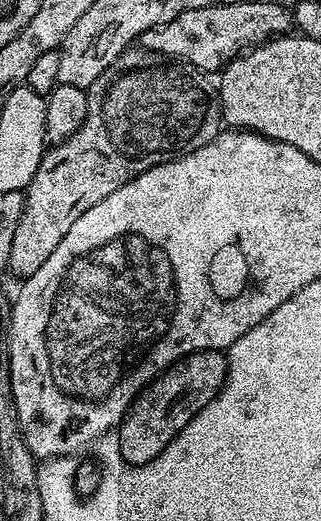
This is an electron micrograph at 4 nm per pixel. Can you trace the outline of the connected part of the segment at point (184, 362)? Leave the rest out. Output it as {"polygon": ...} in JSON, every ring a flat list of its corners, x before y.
{"polygon":[[197,351,179,359,167,371,163,371,150,386,145,387,134,399,134,403,126,410,126,416,116,428,118,436,118,451,124,457,126,463,133,467,139,467,152,462,175,437,200,413,222,390,226,381,226,356,221,351]]}

